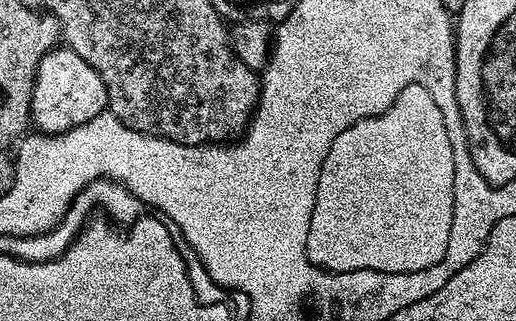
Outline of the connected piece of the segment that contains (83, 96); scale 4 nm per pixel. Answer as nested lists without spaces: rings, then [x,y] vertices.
[[[56,46],[45,54],[45,58],[41,58],[31,99],[31,124],[39,127],[36,129],[40,133],[68,132],[97,118],[106,108],[107,95],[101,74],[97,74],[97,70],[93,70],[81,54],[66,46]]]

